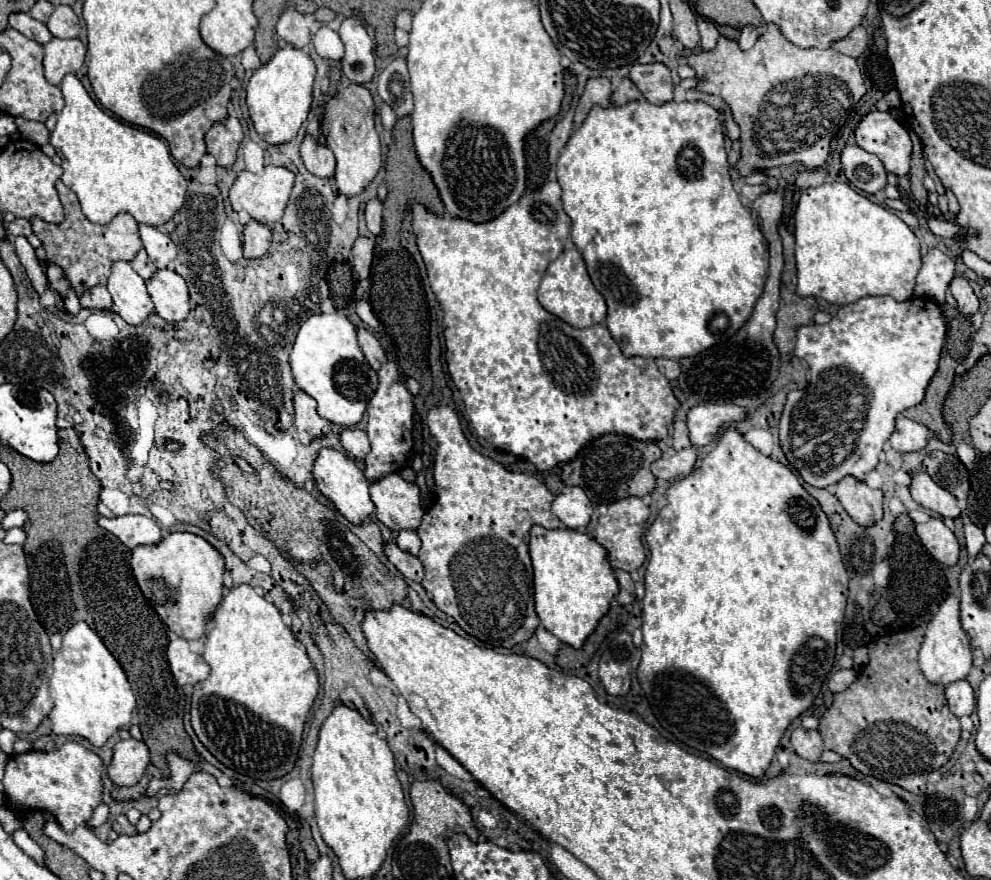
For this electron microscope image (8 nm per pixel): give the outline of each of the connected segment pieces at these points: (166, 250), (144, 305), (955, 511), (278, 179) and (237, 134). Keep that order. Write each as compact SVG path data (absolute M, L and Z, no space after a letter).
M139 226L139 236L143 240L143 248L147 250L149 260L157 266L157 268L167 268L171 260L175 260L177 256L177 248L171 242L171 238L163 232L159 232L153 226Z
M129 262L113 264L107 288L113 298L115 312L127 324L141 324L153 312L153 302L147 294L145 280L131 268Z
M925 470L921 472L913 472L911 474L911 498L927 508L933 510L941 516L949 516L949 518L957 518L961 514L961 510L957 508L957 500L953 494L949 494L947 490L943 490L941 486L937 486L929 474L925 474Z
M267 166L263 174L253 174L253 172L243 170L229 190L231 208L235 212L245 210L253 220L257 220L265 226L271 226L283 216L283 210L287 206L287 200L289 200L289 194L293 188L293 180L295 180L295 174L281 166Z
M227 118L225 122L215 124L205 134L207 152L217 160L217 166L223 168L233 166L241 140L243 140L243 128L237 118Z

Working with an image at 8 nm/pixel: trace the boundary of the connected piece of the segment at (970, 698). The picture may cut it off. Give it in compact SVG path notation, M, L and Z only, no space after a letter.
M957 680L945 686L945 696L955 716L969 716L975 710L975 692L967 680Z

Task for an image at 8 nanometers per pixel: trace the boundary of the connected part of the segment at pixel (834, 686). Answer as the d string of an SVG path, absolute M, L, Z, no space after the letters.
M837 670L829 676L827 680L827 688L835 694L835 692L843 692L845 688L849 688L853 684L853 680L857 678L855 670Z

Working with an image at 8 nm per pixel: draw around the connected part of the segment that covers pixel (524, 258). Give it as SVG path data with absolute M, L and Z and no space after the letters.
M545 182L543 188L539 188L535 192L525 192L513 206L509 206L509 210L505 210L505 214L499 214L497 218L493 218L489 222L465 222L463 218L453 218L451 214L445 214L445 216L429 214L429 210L425 210L425 206L421 206L419 202L417 202L417 206L413 206L411 214L413 214L413 232L417 236L417 246L425 260L425 266L427 266L431 288L445 312L443 334L445 334L445 348L447 348L447 352L445 352L447 368L451 372L455 386L459 388L463 402L465 402L467 418L481 438L485 438L489 444L493 444L495 448L499 448L503 452L511 452L515 456L531 460L537 466L537 470L541 470L541 472L547 472L557 464L573 460L585 442L599 438L603 434L609 434L609 432L627 434L637 440L665 440L667 438L667 432L669 432L669 426L673 424L675 410L677 410L679 402L673 396L669 380L657 370L655 362L651 358L647 360L643 356L631 356L631 358L623 356L617 342L611 338L609 330L603 324L589 326L589 328L573 328L567 322L559 320L557 316L549 314L537 302L537 288L541 284L541 278L545 276L549 262L553 262L563 252L563 246L571 232L571 218L565 214L563 206L561 206L561 188L557 182Z

